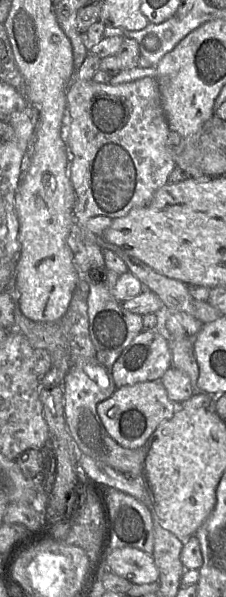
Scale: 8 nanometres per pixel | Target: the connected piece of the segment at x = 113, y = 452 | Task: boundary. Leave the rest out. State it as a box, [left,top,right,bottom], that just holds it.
[63,357,144,477]

